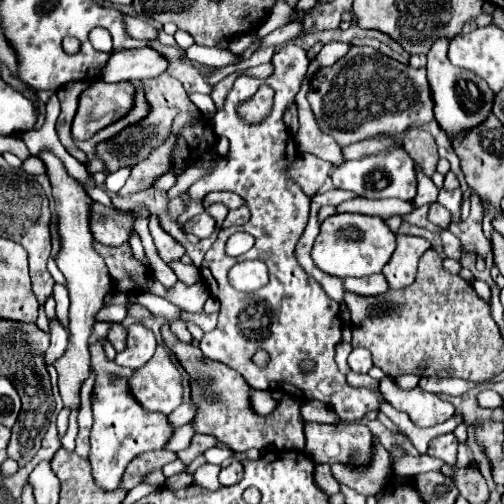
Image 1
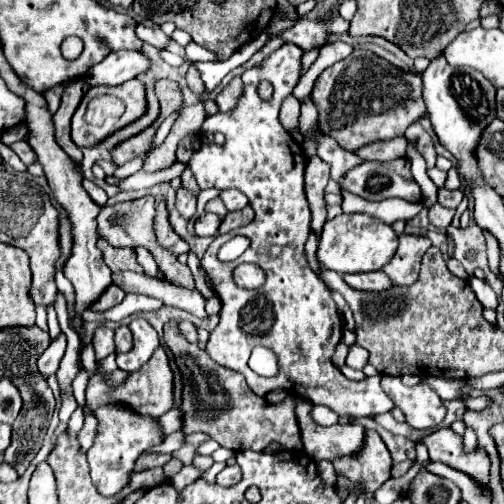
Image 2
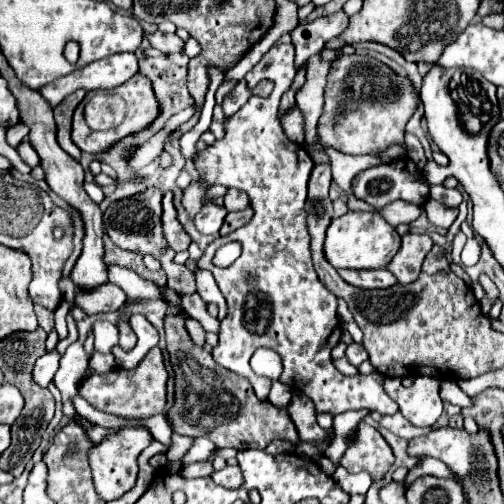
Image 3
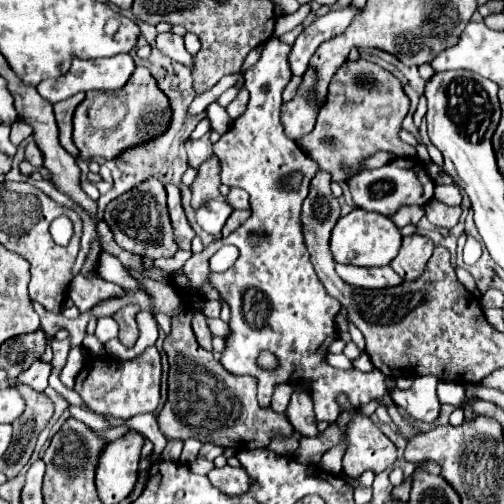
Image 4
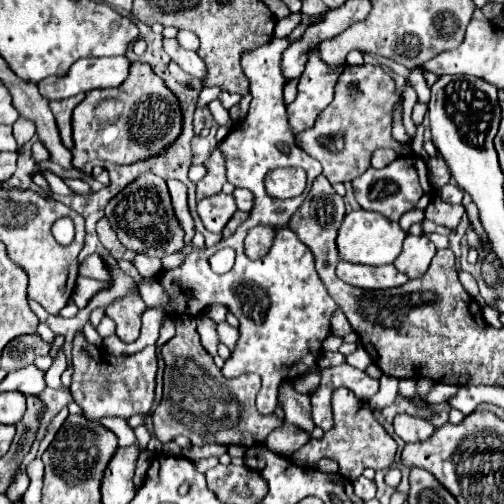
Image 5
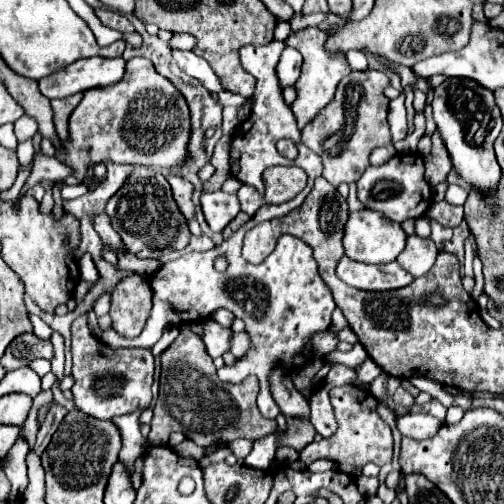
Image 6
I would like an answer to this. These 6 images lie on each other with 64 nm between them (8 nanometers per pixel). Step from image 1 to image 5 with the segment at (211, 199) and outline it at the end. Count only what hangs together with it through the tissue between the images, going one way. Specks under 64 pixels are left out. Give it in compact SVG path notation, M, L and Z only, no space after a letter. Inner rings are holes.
M236 188L232 196L234 196L234 200L236 200L238 210L244 210L244 212L250 212L250 210L252 210L252 192L242 190L242 188Z

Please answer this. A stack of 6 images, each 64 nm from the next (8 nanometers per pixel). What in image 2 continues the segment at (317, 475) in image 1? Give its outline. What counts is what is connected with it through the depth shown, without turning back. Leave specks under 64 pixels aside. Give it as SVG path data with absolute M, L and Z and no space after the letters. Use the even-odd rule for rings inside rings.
M322 460L322 462L318 462L318 476L324 480L324 484L336 484L336 472L334 472L334 468L332 468L332 462L328 462L328 460Z

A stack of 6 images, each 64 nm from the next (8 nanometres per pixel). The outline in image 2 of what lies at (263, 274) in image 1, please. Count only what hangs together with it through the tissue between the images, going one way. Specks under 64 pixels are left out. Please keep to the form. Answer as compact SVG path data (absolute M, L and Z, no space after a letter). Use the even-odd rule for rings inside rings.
M240 264L236 270L234 270L234 282L240 286L240 288L260 288L260 284L266 282L266 274L260 266L256 264Z

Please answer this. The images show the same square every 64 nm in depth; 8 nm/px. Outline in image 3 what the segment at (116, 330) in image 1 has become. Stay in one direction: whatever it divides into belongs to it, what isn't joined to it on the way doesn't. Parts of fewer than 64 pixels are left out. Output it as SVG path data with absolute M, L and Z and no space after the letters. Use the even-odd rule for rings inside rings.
M120 320L118 330L120 330L120 342L118 342L118 346L120 346L122 350L132 350L134 344L136 344L136 334L132 332L130 324L128 324L126 320Z

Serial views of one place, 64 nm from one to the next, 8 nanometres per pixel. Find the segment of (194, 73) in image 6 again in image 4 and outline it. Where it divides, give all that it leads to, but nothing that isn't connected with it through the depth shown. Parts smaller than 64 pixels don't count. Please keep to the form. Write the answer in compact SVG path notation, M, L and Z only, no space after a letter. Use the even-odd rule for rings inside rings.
M168 32L168 34L158 34L158 36L156 36L156 46L158 46L158 50L160 50L162 54L170 56L172 60L182 62L182 64L186 64L186 66L192 66L192 56L186 52L182 36L176 36L176 34L172 34L172 32Z

